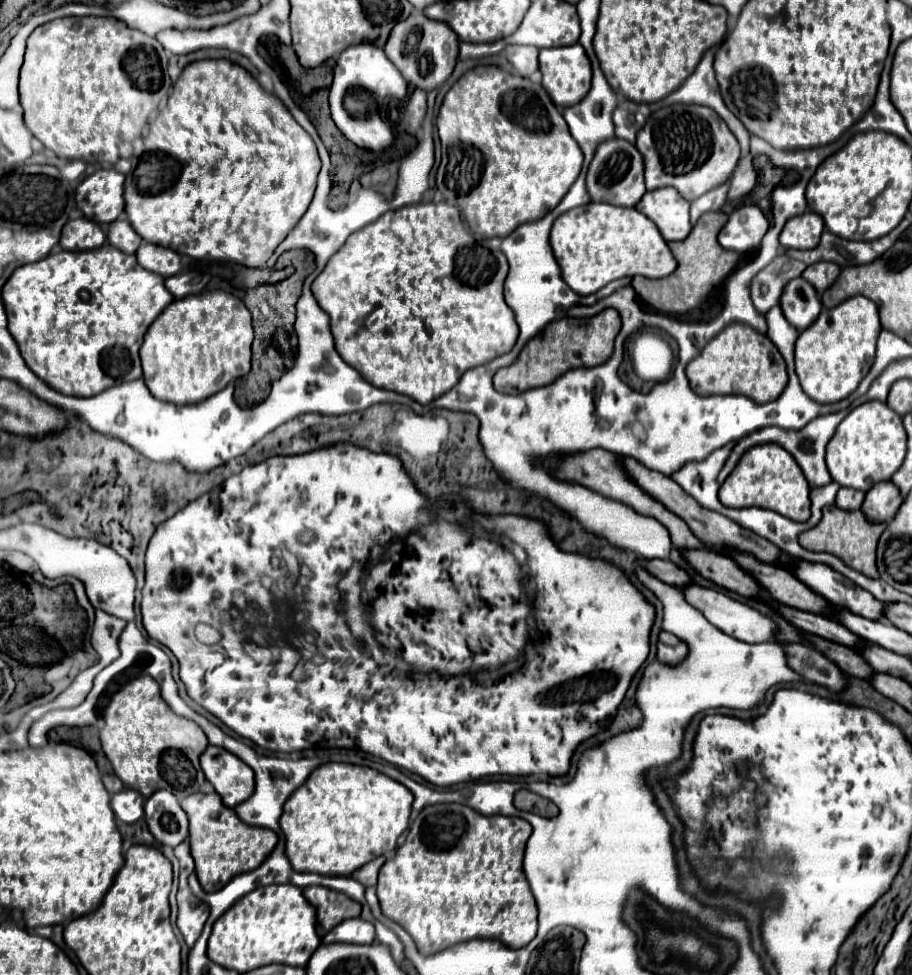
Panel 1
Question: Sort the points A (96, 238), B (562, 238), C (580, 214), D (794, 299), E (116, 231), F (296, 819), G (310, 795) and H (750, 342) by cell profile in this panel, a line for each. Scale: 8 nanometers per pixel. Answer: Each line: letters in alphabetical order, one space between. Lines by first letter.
A
B C
D
E
F G
H

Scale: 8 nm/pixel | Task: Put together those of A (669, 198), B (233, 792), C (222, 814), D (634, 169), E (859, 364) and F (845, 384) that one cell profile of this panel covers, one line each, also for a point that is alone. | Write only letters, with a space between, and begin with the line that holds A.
A
B
C
D
E F

